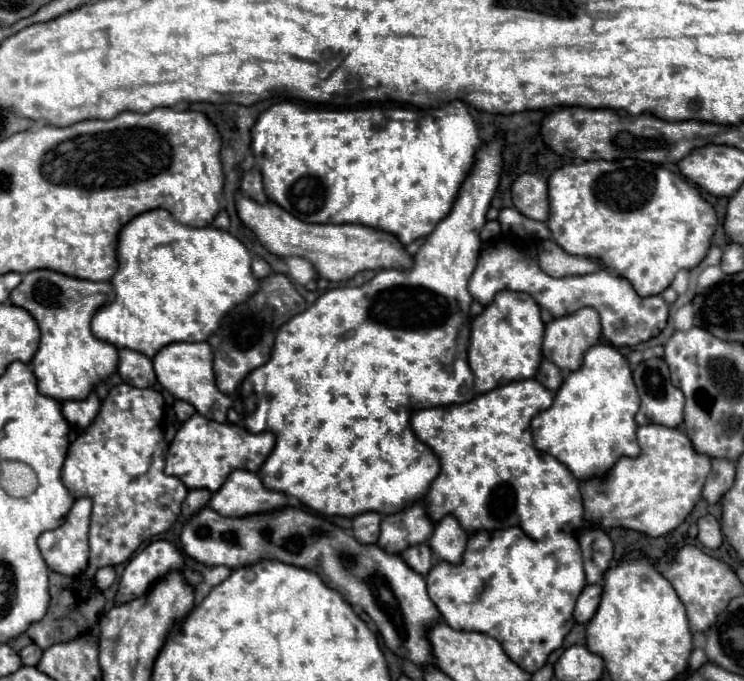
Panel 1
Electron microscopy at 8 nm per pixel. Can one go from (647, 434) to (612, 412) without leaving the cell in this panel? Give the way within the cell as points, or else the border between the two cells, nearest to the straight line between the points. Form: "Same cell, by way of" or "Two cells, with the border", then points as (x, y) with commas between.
Two cells, with the border (579, 480), (604, 476), (604, 473), (620, 457), (637, 457), (641, 451), (636, 437), (636, 431), (639, 426)

